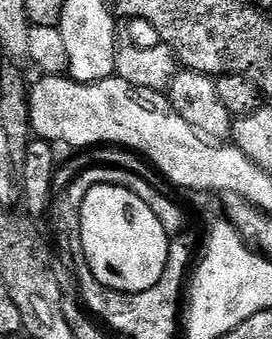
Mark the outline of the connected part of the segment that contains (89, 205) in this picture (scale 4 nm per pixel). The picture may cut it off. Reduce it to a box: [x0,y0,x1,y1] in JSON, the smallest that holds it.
[79,182,171,295]

